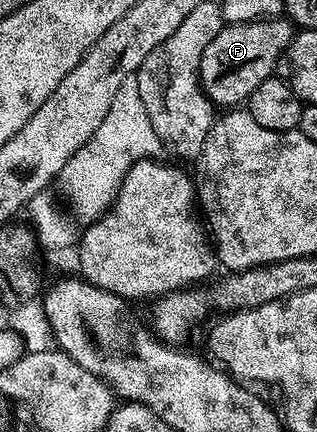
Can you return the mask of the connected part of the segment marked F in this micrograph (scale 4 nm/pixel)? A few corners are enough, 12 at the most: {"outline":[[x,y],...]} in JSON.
{"outline":[[226,23],[201,56],[217,107],[248,102],[278,72],[295,26]]}

